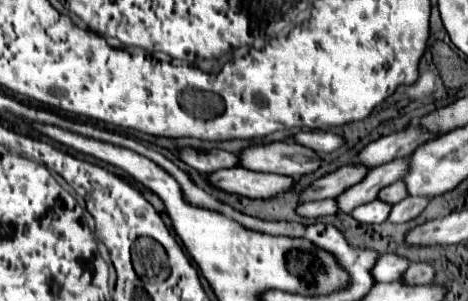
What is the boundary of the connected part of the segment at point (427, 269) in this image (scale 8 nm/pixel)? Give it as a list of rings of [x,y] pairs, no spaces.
[[[413,262],[405,272],[403,280],[409,284],[429,284],[435,276],[435,264],[429,262]]]

